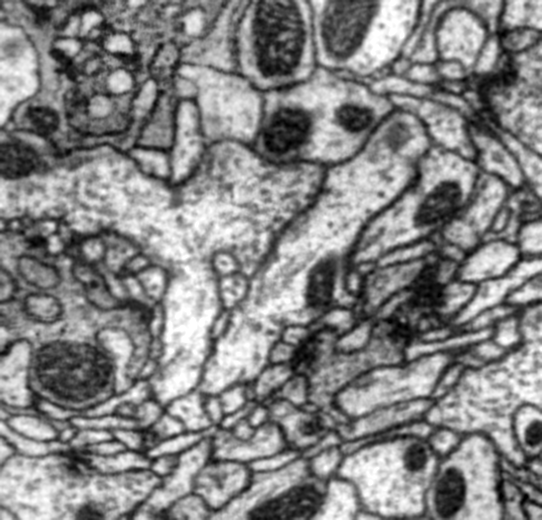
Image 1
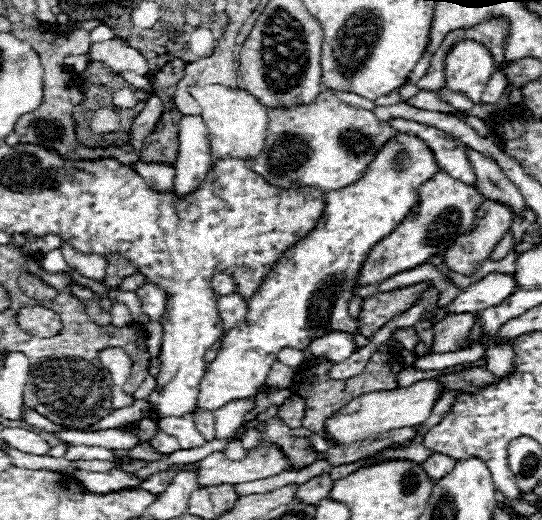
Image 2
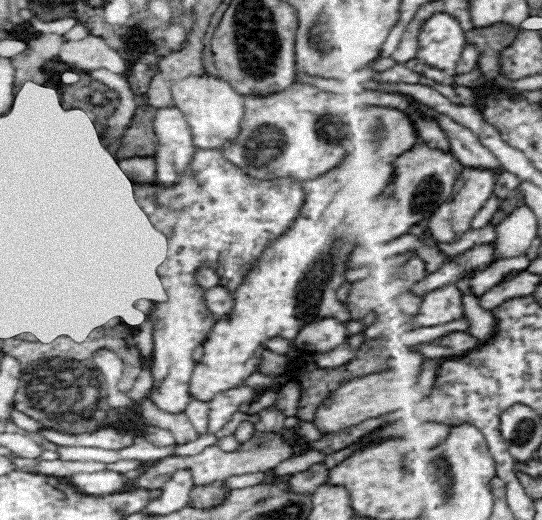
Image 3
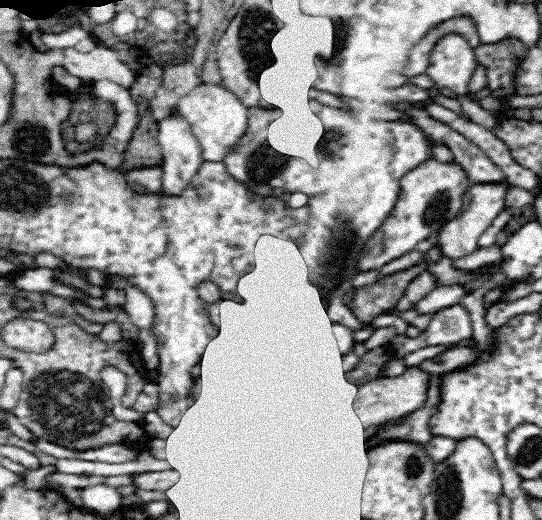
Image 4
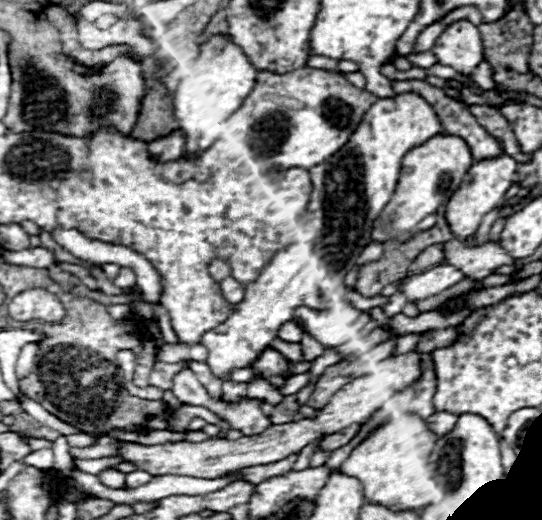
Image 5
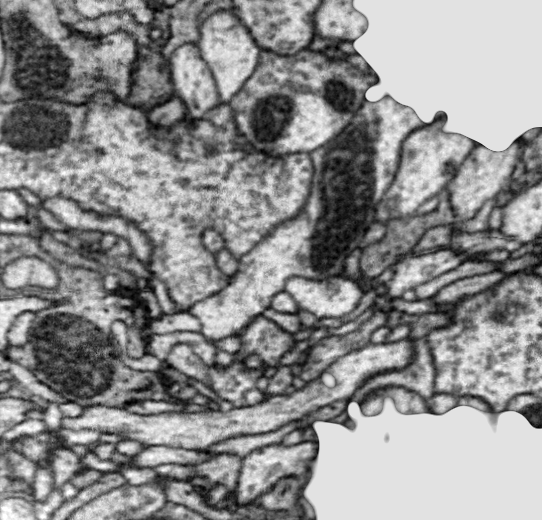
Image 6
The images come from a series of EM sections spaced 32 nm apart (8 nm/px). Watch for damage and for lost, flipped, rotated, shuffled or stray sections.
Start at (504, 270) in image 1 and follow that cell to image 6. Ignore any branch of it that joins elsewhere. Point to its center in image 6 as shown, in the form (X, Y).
(412, 271)

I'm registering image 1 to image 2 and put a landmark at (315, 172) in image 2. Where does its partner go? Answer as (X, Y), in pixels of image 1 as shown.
(311, 149)

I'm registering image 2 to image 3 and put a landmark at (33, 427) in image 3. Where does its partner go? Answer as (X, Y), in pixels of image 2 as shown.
(38, 423)

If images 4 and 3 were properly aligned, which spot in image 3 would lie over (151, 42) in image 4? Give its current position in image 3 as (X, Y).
(144, 28)

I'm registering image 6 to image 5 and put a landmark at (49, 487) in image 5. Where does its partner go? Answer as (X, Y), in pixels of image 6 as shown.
(42, 456)

